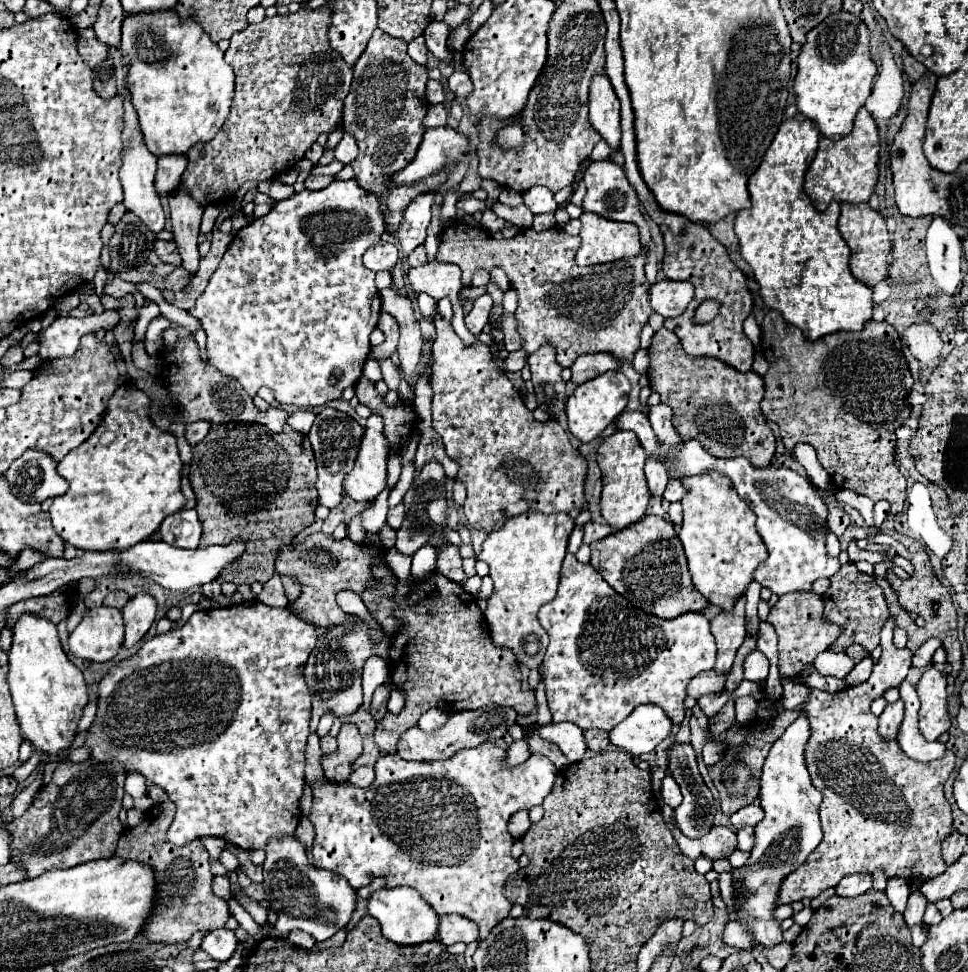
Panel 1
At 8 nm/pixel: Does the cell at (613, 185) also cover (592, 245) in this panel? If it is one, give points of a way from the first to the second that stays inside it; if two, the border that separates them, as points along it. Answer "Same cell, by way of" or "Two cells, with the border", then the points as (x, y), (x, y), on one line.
Two cells, with the border (584, 211), (600, 215), (601, 217), (605, 217), (605, 219), (608, 220), (629, 222), (637, 225), (640, 231), (640, 240), (642, 243), (642, 248)

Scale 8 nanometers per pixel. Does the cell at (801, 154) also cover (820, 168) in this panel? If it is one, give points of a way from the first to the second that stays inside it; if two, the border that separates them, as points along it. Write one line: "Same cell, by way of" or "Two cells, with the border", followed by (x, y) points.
Two cells, with the border (821, 137), (818, 142), (815, 158), (805, 173), (804, 190), (811, 198), (813, 205), (821, 211), (826, 210), (832, 201), (837, 201), (841, 204)

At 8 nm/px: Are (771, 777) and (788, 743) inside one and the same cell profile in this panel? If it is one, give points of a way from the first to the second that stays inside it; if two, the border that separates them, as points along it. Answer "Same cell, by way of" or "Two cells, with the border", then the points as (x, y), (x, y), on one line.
Same cell, by way of (786, 761)

